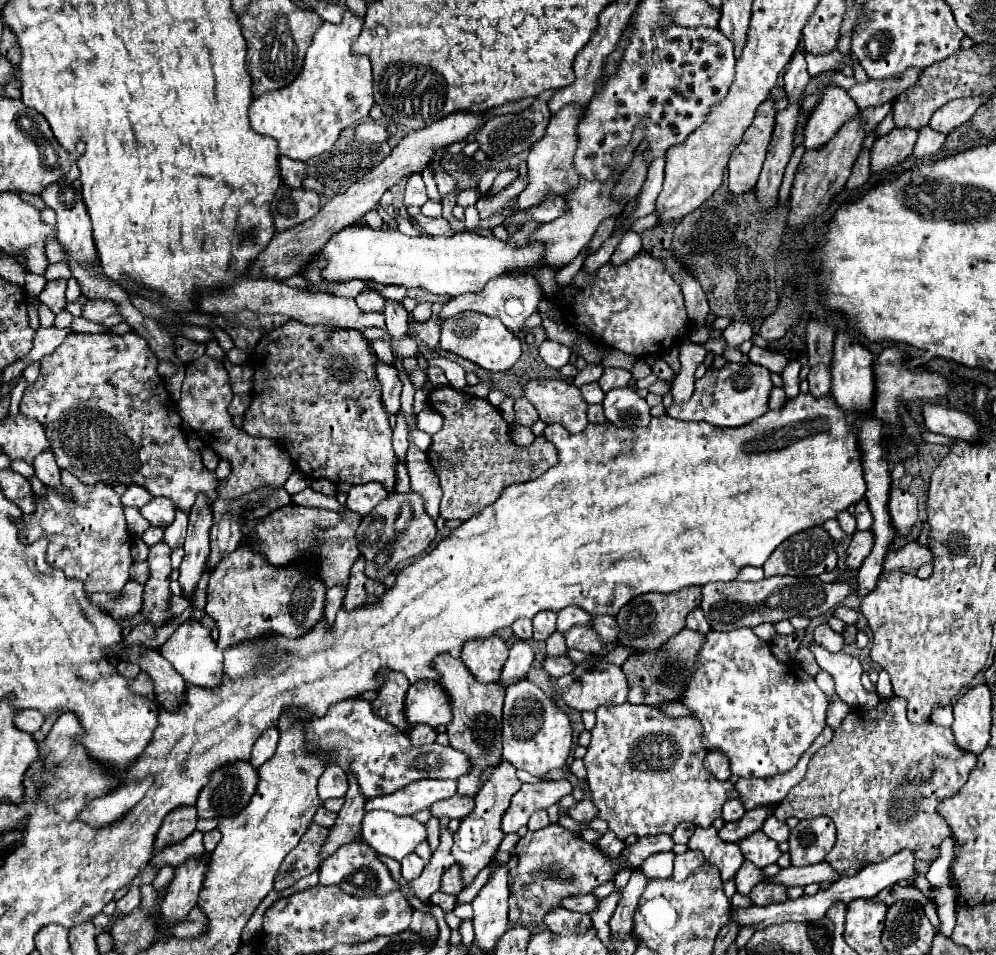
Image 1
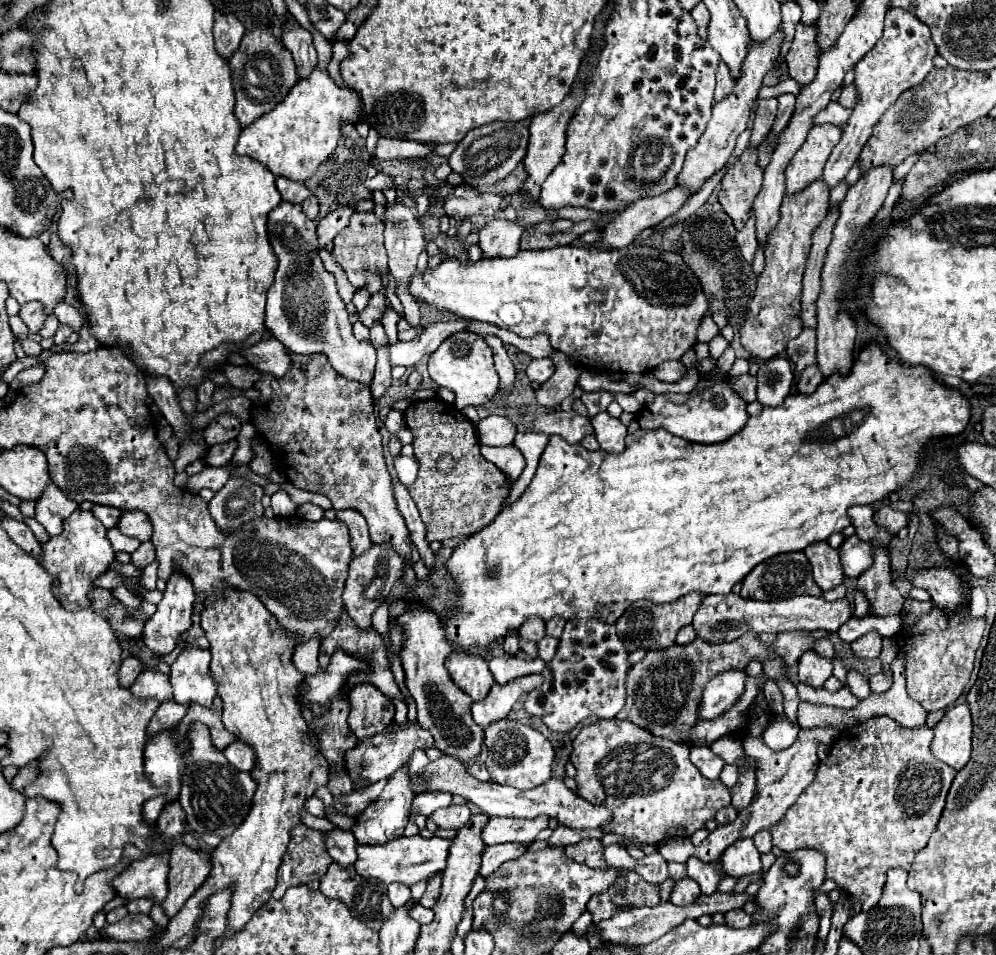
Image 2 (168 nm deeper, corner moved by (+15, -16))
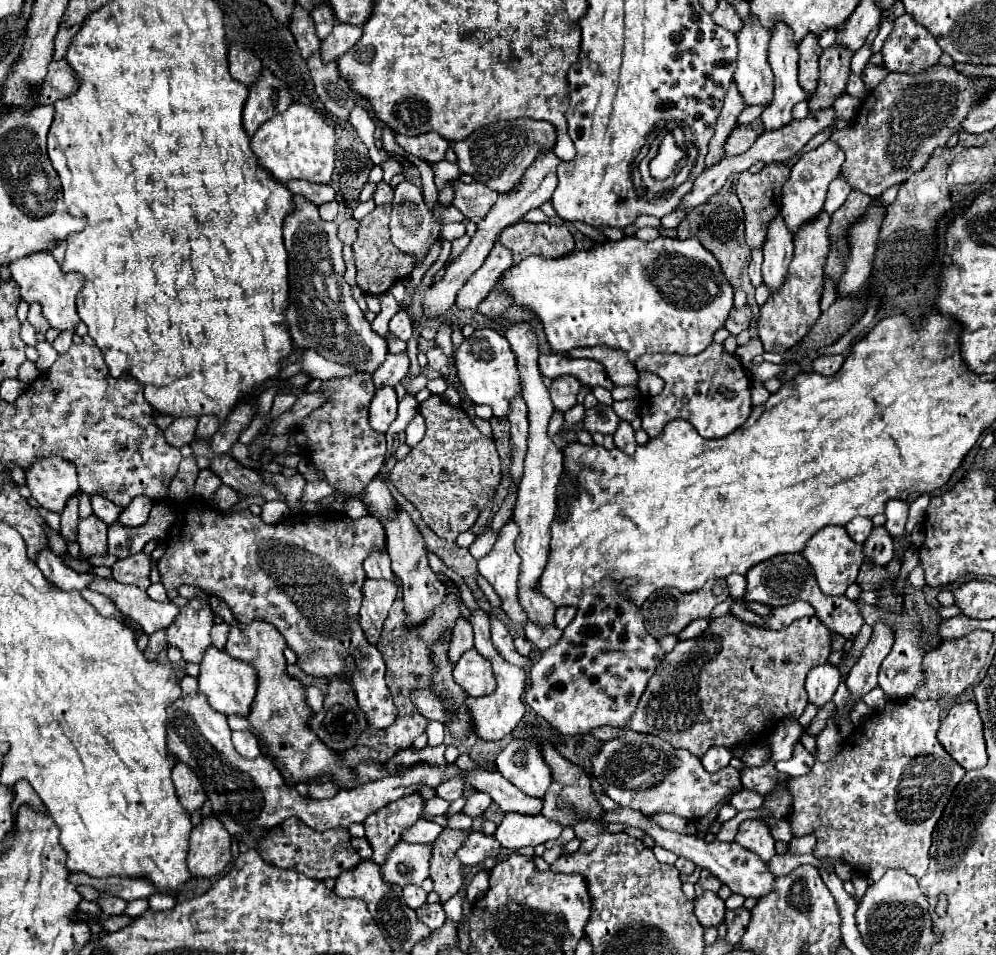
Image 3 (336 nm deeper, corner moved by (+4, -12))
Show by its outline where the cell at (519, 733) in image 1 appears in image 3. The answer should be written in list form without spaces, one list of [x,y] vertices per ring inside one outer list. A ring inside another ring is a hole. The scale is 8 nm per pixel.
[[[517,738],[495,760],[497,770],[527,796],[543,798],[551,784],[551,768],[535,738]]]

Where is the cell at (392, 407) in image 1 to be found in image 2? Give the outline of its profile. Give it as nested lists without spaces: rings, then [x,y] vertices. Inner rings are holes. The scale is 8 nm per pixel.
[[[282,202],[268,216],[268,238],[278,258],[278,270],[268,290],[266,328],[292,354],[326,354],[330,366],[340,376],[368,386],[376,366],[376,348],[370,340],[358,340],[352,334],[352,324],[348,322],[348,312],[336,290],[334,276],[318,256],[316,222],[306,218],[300,204]]]

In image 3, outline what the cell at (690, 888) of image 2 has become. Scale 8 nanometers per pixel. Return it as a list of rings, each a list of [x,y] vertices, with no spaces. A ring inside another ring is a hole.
[[[705,890],[699,898],[695,898],[693,912],[701,926],[717,926],[725,918],[725,902],[715,892]]]

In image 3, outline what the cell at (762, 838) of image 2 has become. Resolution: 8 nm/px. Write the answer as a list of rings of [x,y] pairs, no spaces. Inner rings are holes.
[[[777,820],[771,826],[771,836],[775,838],[775,842],[789,842],[791,836],[791,828],[789,828],[789,820]]]

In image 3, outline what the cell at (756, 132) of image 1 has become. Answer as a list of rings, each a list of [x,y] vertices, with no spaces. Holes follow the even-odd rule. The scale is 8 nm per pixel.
[[[765,164],[761,172],[751,174],[749,170],[739,174],[739,182],[737,182],[737,196],[743,204],[743,214],[745,214],[745,240],[749,248],[761,248],[763,244],[763,236],[765,236],[765,228],[767,228],[767,220],[771,220],[771,216],[775,216],[775,212],[779,212],[779,204],[781,204],[781,188],[787,182],[789,176],[789,168],[785,164]]]

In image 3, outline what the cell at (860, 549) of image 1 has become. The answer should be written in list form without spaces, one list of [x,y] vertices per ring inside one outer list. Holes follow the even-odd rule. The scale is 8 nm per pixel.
[[[877,526],[871,530],[869,538],[863,544],[863,554],[865,554],[865,560],[871,560],[873,564],[879,564],[879,566],[885,566],[895,556],[893,540],[891,536],[887,536],[887,530],[883,526]]]

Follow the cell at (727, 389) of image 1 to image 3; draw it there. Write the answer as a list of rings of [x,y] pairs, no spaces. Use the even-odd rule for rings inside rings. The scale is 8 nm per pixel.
[[[711,344],[697,356],[643,356],[637,370],[649,370],[663,378],[665,388],[657,396],[643,396],[641,420],[643,430],[649,436],[657,436],[669,420],[683,418],[691,422],[703,438],[723,438],[749,418],[751,414],[751,392],[749,376],[735,354],[727,354],[721,344]]]

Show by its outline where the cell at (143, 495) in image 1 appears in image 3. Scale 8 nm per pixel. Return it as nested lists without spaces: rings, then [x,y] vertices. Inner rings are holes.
[[[93,496],[91,504],[93,504],[93,514],[99,516],[101,520],[105,520],[107,524],[115,524],[119,520],[119,512],[123,510],[121,506],[113,504],[111,500],[107,500],[103,496]]]

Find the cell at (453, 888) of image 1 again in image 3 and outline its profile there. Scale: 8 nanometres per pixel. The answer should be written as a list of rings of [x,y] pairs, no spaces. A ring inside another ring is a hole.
[[[443,828],[441,836],[433,842],[433,858],[431,858],[431,880],[435,892],[441,902],[447,902],[461,890],[461,864],[455,860],[455,848],[463,842],[463,830]]]

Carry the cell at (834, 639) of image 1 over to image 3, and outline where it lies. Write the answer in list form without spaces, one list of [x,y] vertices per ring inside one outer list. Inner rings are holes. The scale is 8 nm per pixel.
[[[829,662],[813,666],[809,670],[807,682],[805,682],[809,702],[823,706],[825,702],[829,702],[833,698],[839,682],[841,682],[841,672],[837,666],[829,664]]]

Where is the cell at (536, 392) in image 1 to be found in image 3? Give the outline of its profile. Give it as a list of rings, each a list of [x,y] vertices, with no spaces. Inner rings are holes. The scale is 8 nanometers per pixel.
[[[597,404],[591,410],[585,410],[585,418],[583,418],[583,428],[589,434],[601,432],[601,434],[613,434],[617,430],[619,424],[619,416],[613,412],[611,406],[603,406]]]

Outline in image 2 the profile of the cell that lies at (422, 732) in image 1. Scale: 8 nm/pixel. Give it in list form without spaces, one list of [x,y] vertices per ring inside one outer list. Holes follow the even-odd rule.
[[[404,764],[398,772],[394,772],[388,778],[388,784],[382,790],[382,794],[378,798],[374,798],[368,804],[368,808],[356,818],[356,826],[352,826],[350,832],[356,836],[358,844],[384,844],[384,842],[396,840],[404,834],[404,828],[410,820],[408,808],[412,806],[412,800],[414,800],[414,794],[408,788],[408,774],[406,772],[408,772],[408,766]]]

